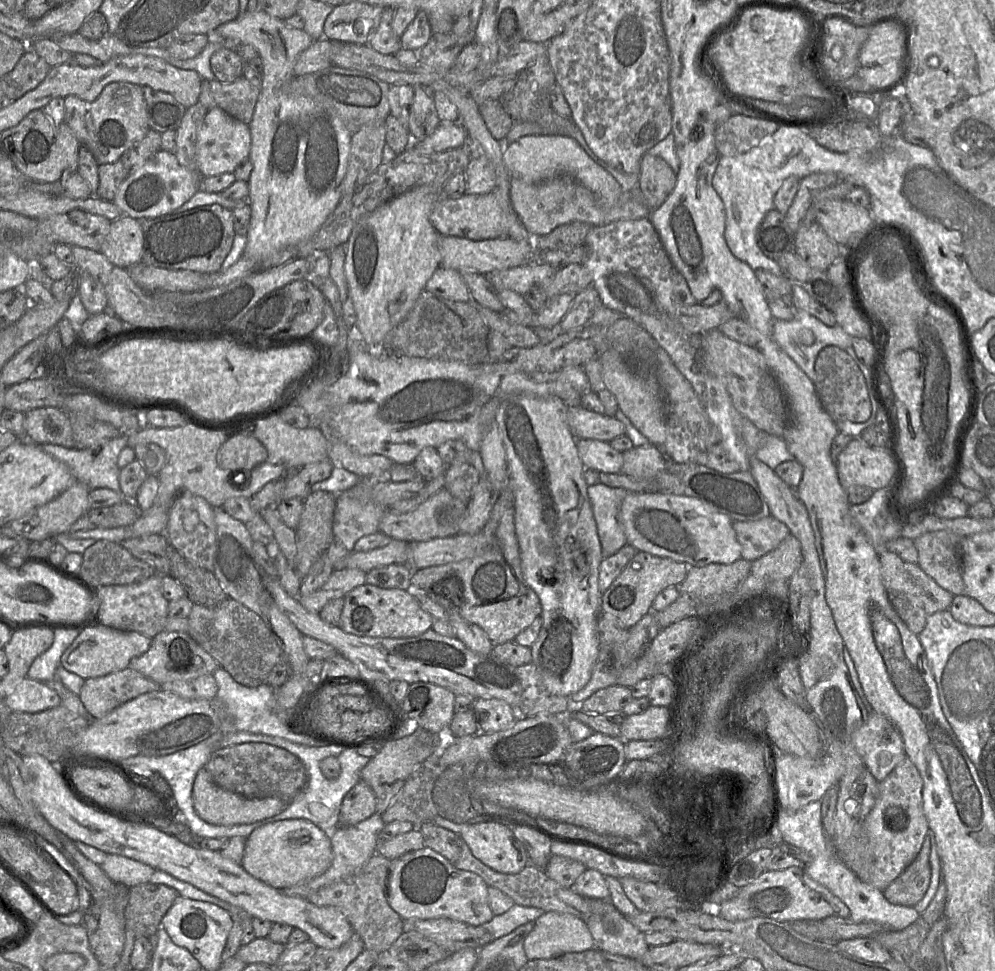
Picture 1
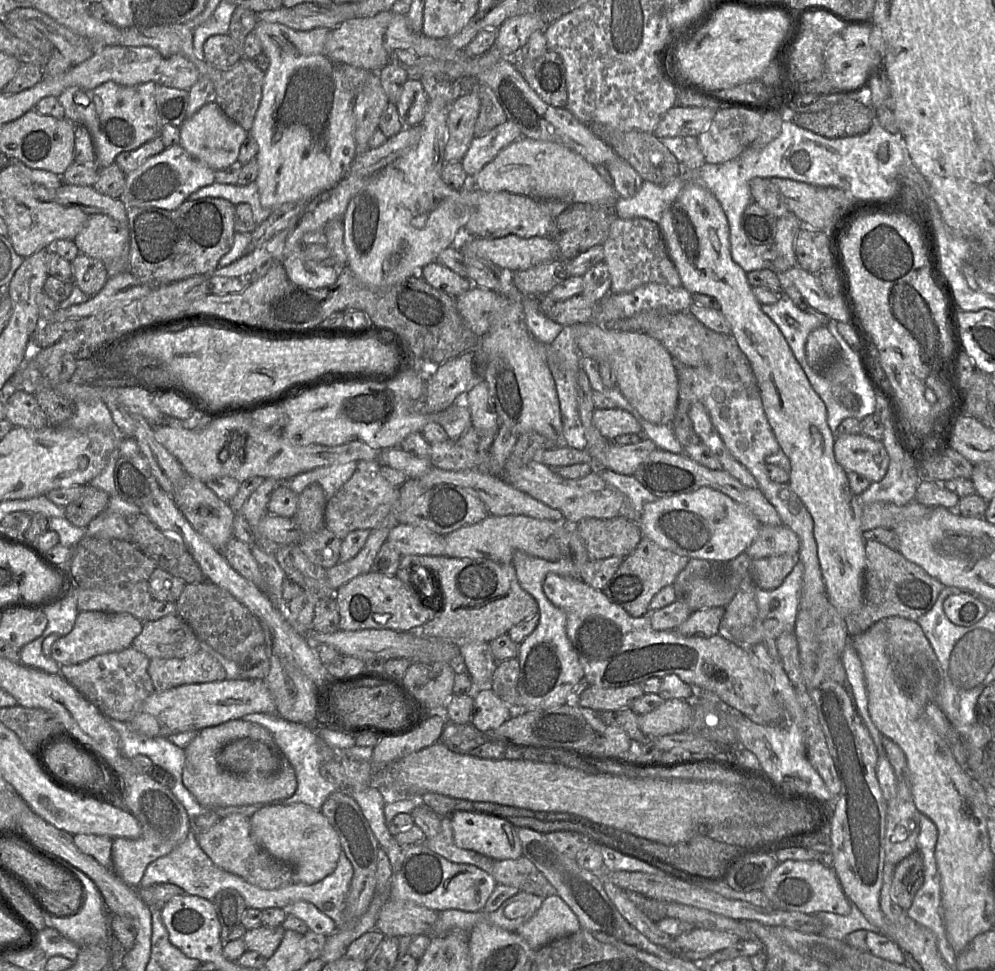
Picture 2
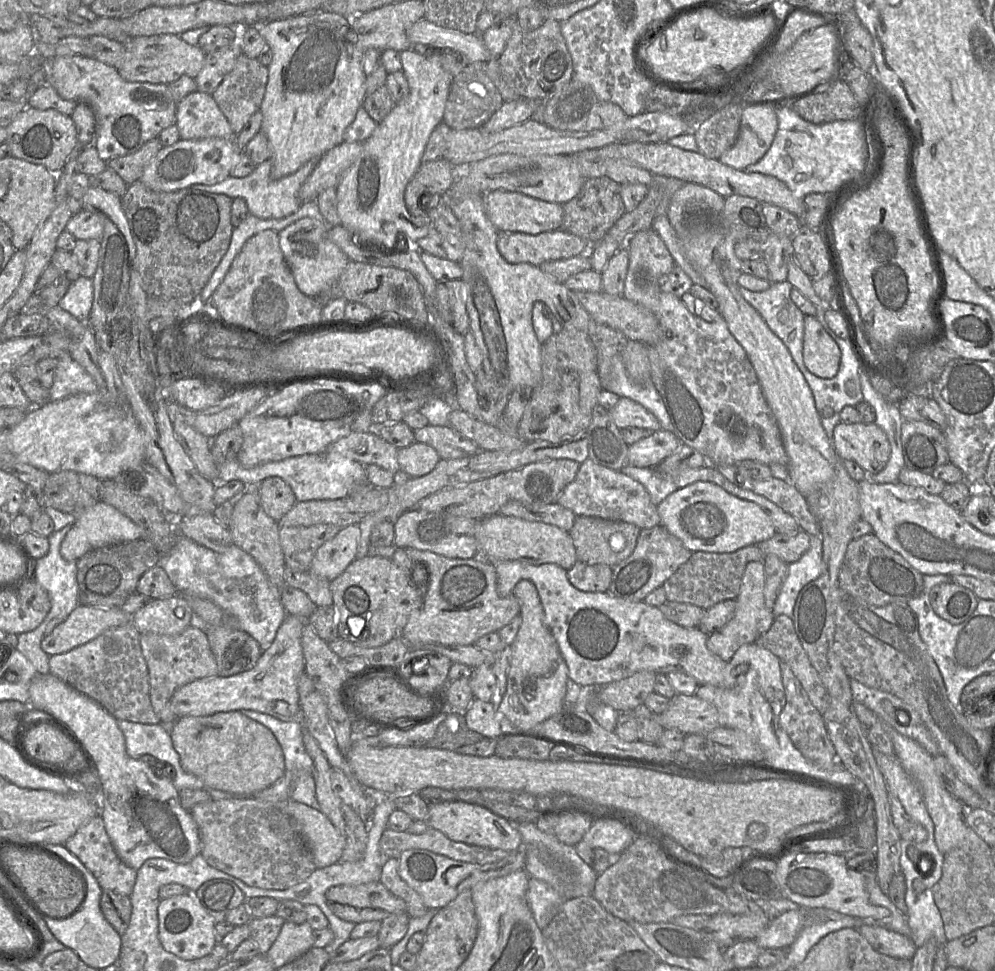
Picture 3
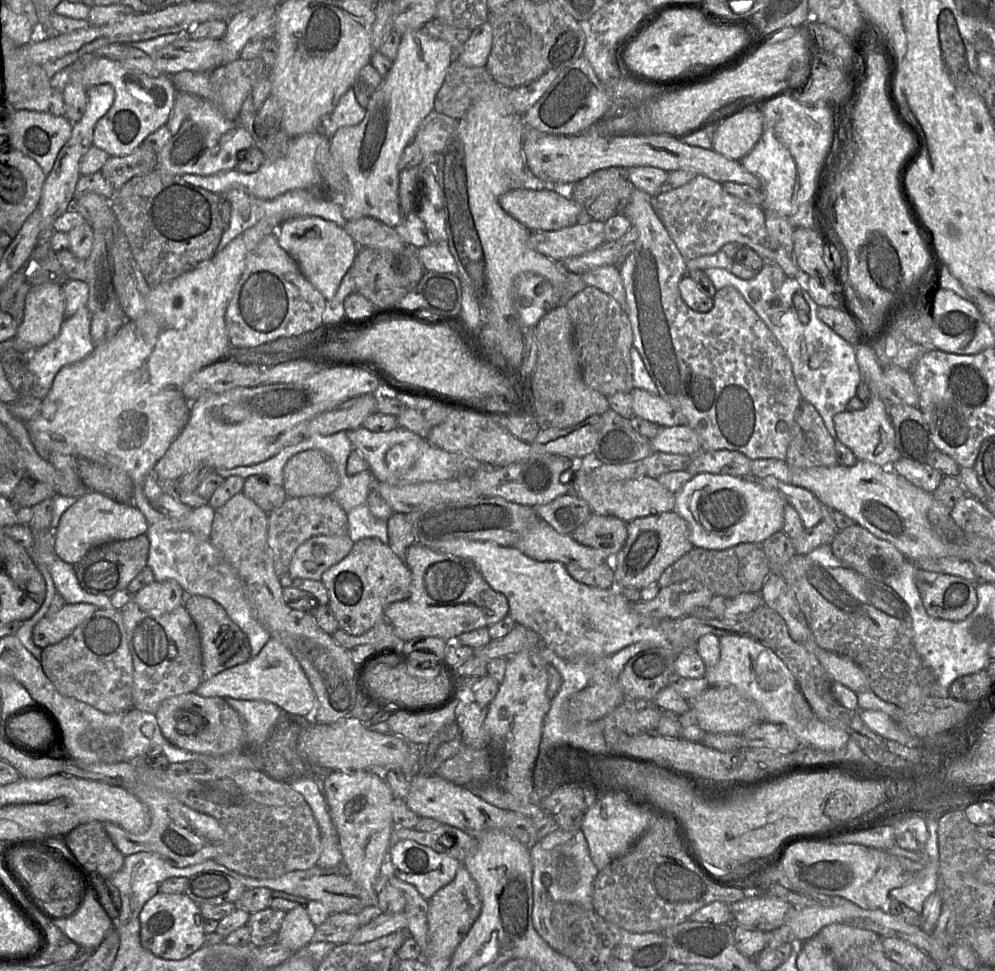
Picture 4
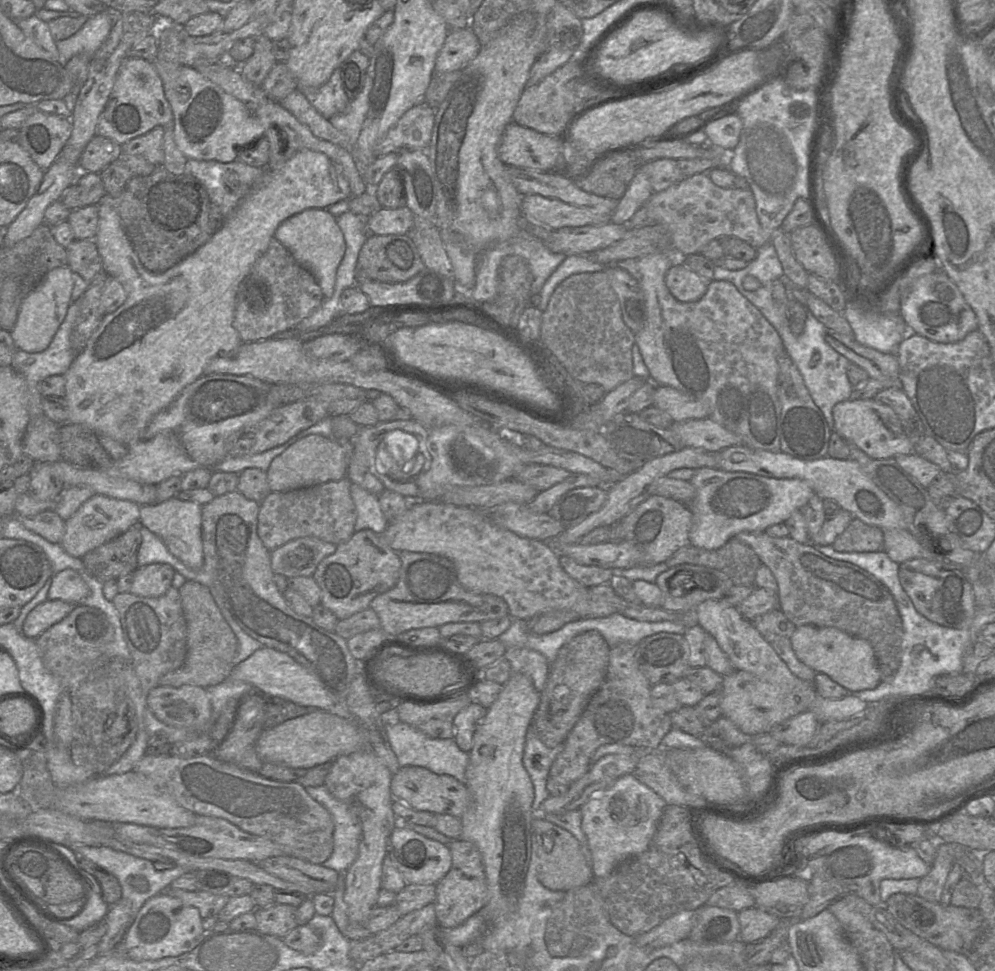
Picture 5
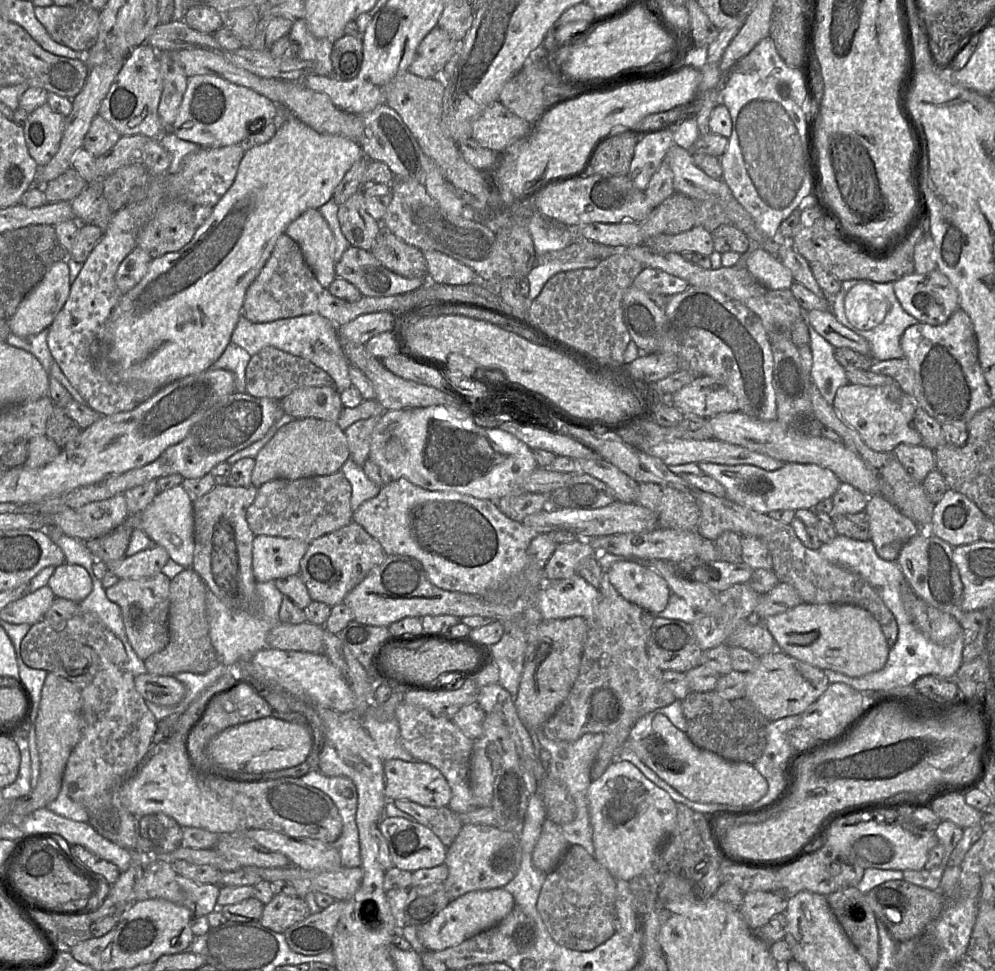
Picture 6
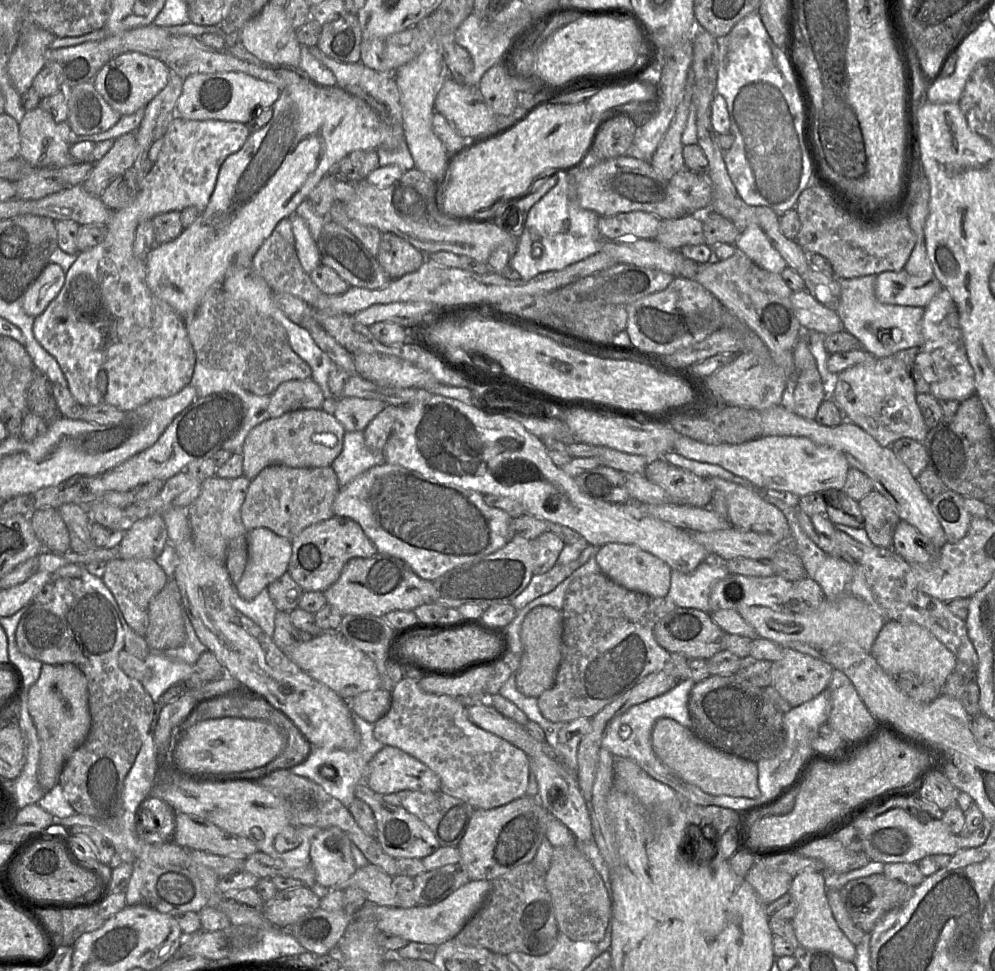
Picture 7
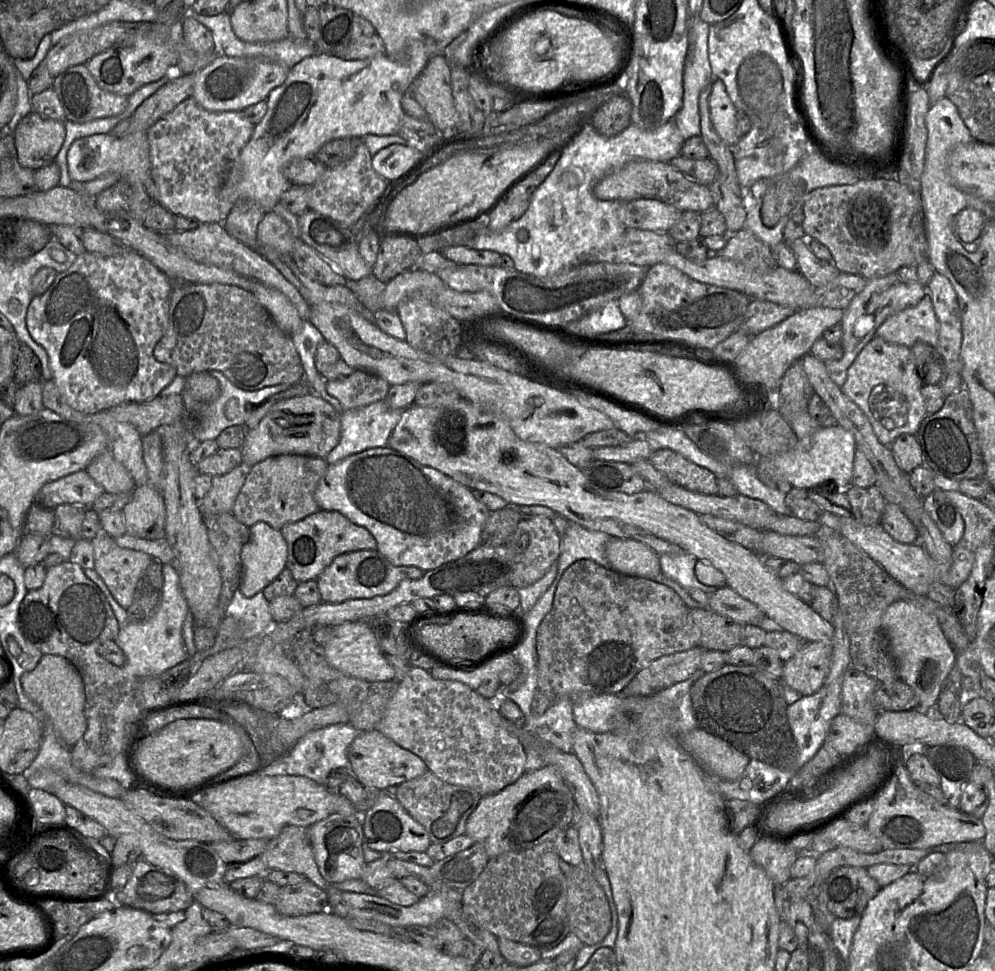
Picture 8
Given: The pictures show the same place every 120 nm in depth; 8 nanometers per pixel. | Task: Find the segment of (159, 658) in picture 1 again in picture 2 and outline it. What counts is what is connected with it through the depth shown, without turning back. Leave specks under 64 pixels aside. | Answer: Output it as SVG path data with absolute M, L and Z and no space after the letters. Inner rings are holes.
M178 614L145 621L142 627L131 646L149 660L185 658L202 650L194 631Z

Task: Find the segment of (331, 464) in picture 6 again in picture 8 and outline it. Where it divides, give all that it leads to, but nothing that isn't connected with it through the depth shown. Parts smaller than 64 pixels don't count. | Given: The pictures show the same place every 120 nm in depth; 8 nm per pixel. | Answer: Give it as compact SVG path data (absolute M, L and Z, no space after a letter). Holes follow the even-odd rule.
M311 392L277 402L259 424L247 431L241 448L243 462L250 467L273 456L305 455L326 459L341 437L341 414L325 399Z

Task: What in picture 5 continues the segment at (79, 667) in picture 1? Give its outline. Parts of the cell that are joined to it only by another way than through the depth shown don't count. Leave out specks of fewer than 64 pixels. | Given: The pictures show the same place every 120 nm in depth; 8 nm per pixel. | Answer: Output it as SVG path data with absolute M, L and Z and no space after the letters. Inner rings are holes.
M47 599L27 615L23 623L24 635L36 640L47 629L65 618L75 606L64 601Z

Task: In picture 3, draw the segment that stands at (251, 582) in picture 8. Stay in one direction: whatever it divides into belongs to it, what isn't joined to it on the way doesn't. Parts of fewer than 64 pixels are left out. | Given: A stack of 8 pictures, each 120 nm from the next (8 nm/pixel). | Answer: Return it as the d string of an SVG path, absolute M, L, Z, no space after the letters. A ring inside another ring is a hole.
M358 525L341 528L334 538L318 549L309 572L329 581L340 576L356 559L360 537Z

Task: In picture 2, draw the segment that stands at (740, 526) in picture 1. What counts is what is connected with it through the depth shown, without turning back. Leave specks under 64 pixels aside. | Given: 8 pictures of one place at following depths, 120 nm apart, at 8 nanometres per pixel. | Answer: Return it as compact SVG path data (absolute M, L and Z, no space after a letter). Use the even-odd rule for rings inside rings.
M761 525L757 537L745 551L750 558L760 559L782 554L798 554L800 541L789 527Z

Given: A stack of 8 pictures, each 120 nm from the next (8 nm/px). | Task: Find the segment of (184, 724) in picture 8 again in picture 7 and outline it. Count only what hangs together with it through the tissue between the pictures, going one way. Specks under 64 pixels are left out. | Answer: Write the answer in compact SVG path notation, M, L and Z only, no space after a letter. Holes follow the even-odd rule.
M210 719L198 722L184 733L175 760L180 767L190 770L237 774L268 765L282 753L285 743L278 728L265 721Z

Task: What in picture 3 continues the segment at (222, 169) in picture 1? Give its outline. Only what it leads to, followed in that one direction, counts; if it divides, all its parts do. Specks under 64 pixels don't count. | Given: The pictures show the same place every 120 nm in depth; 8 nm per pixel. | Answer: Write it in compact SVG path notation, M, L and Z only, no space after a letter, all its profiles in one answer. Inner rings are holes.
M199 91L178 103L176 125L184 140L216 137L235 141L237 136L213 97Z

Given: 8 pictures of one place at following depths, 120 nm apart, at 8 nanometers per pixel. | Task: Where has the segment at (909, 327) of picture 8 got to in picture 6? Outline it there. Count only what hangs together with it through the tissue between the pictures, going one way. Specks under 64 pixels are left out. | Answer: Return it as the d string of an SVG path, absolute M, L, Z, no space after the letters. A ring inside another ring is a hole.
M847 280L830 300L830 311L844 326L867 340L870 357L875 361L891 360L904 356L900 345L904 331L918 323L898 301L892 282L879 283L869 280Z

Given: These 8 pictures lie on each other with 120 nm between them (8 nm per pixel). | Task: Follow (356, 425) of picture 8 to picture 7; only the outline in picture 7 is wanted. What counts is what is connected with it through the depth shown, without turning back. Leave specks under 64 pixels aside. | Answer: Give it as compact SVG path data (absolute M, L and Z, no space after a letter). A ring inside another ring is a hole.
M346 431L343 450L331 467L344 486L384 461L383 452L373 452L366 445L364 431Z

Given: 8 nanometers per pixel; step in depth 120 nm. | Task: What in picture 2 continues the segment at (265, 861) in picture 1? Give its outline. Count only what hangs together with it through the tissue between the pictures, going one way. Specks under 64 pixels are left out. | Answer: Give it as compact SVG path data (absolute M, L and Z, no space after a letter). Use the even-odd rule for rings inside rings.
M303 803L289 805L264 805L250 817L250 830L254 840L273 858L290 865L294 870L294 883L310 885L331 874L338 863L342 851L339 837L321 811Z

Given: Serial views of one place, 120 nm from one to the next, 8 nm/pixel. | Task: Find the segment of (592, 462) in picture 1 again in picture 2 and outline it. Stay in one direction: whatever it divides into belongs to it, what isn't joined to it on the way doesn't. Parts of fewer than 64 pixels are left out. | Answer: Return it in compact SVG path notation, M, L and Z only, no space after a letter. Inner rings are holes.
M647 437L629 445L611 442L605 453L604 468L623 475L633 475L638 466L656 449L655 443Z

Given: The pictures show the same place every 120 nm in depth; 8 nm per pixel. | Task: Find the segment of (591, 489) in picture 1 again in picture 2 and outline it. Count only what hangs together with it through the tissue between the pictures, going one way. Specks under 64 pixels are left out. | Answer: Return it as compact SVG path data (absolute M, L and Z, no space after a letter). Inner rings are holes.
M603 469L600 475L603 479L620 490L627 501L627 513L623 517L637 522L639 520L643 506L658 499L649 492L634 475L623 475L610 469Z

